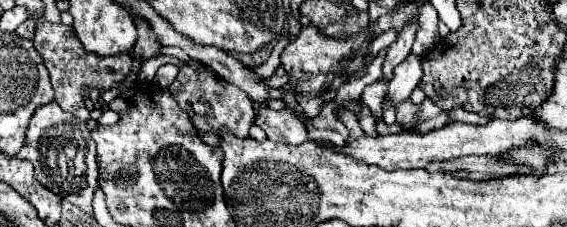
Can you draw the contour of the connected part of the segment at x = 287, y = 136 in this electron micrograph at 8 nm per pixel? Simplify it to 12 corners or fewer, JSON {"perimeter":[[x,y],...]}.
{"perimeter":[[261,105],[255,123],[273,143],[299,145],[307,129],[289,109]]}

